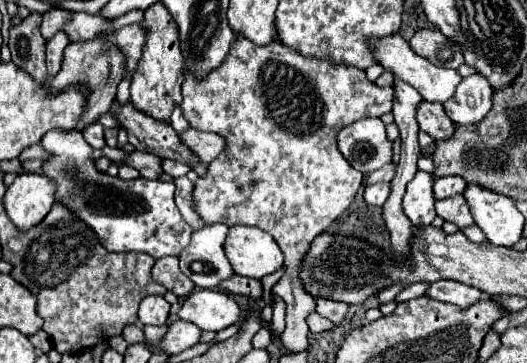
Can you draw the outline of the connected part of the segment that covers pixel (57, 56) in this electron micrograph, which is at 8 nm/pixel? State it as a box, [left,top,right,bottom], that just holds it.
[47,31,69,75]

